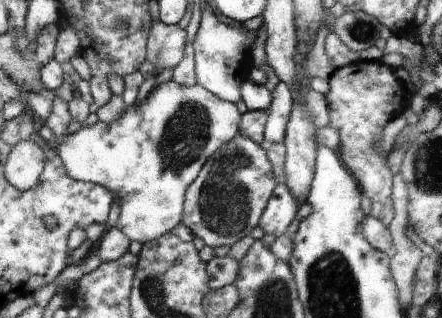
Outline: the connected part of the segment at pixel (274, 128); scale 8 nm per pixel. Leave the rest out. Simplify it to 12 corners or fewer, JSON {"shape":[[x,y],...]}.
{"shape":[[281,81],[272,90],[265,145],[282,143],[294,104]]}

